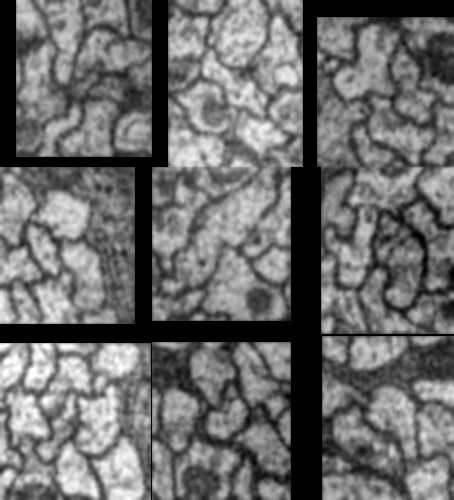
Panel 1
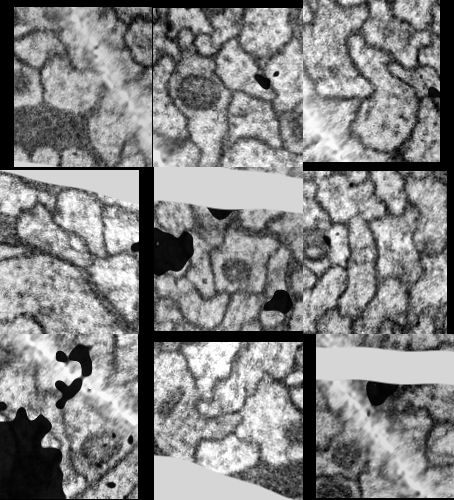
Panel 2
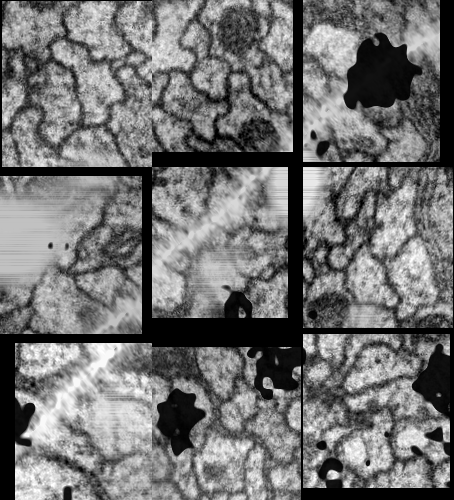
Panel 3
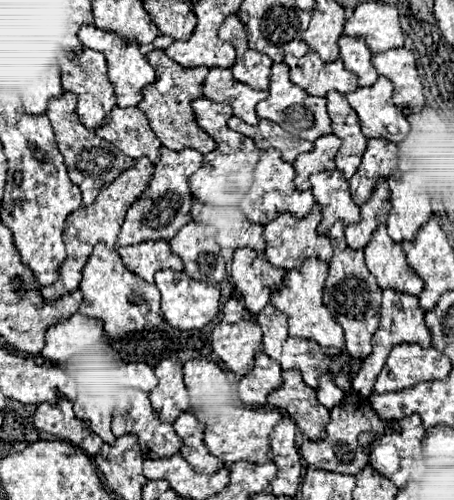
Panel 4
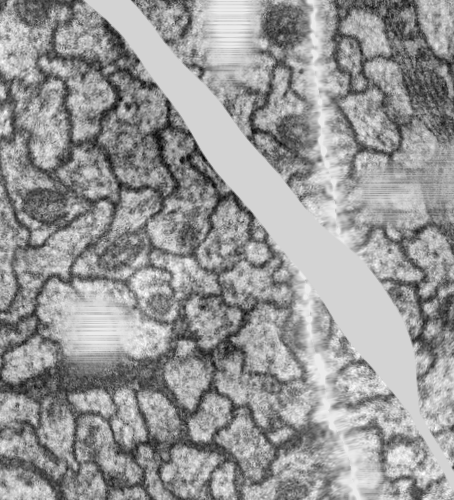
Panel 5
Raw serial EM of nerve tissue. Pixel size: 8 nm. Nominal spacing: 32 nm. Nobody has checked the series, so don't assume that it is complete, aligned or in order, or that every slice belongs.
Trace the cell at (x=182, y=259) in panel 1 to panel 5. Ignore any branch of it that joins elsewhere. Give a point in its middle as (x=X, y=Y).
(x=33, y=267)

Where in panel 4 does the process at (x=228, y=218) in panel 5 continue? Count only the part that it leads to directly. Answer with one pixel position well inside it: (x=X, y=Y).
(x=274, y=192)

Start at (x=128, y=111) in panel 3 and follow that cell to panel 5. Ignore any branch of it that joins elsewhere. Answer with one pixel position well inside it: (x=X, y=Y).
(x=130, y=127)

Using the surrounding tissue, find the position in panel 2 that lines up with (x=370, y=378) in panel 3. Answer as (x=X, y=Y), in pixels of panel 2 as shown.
(x=410, y=344)

